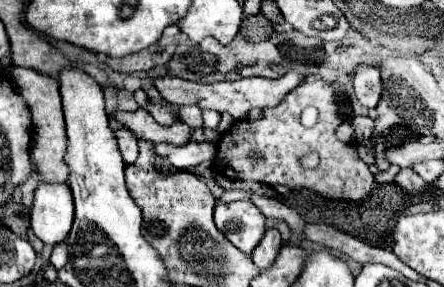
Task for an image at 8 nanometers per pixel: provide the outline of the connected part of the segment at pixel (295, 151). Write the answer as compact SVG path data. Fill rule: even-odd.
M307 77L305 83L293 89L277 107L263 109L263 117L257 121L235 121L233 127L223 135L217 143L217 153L213 160L213 171L219 171L218 161L227 163L221 171L229 178L252 180L274 187L285 185L289 189L311 189L331 199L363 199L373 187L373 175L369 167L361 161L355 143L343 143L337 139L335 129L343 123L339 113L339 91L333 83L321 77ZM305 107L319 107L319 119L313 127L301 125L299 117ZM253 143L253 147L251 147ZM317 151L319 165L315 169L307 169L301 165L305 155Z

